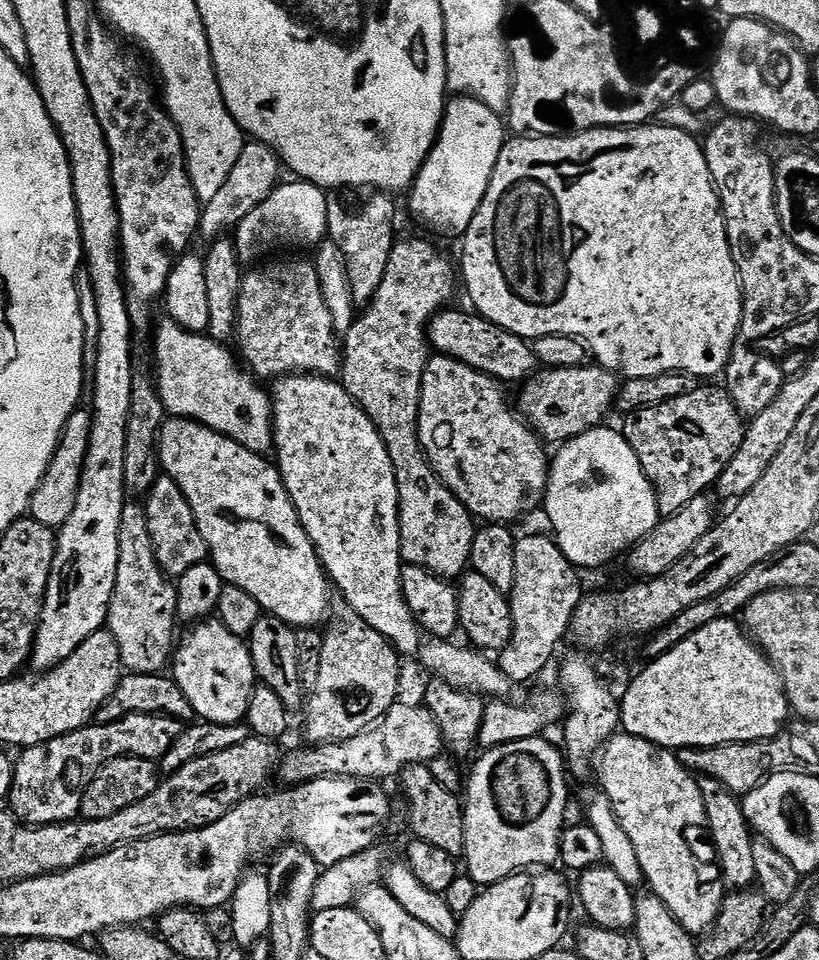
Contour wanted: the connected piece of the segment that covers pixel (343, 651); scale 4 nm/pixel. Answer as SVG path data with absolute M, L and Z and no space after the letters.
M355 614L347 615L334 621L324 632L318 686L310 690L306 700L307 743L312 746L354 738L376 725L398 703L400 653L378 634L378 630L374 630L374 626L368 626Z

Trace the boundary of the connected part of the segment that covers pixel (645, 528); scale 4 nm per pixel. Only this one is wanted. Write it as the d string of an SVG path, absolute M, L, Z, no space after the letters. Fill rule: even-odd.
M608 427L591 428L582 434L578 434L572 440L565 440L563 444L555 449L556 456L554 452L548 469L548 489L544 491L542 508L543 511L548 511L548 520L552 523L550 532L555 539L556 545L562 550L562 554L566 554L568 561L575 564L577 569L580 570L585 570L584 568L600 568L603 564L610 563L615 556L623 557L637 540L640 540L646 534L650 534L650 530L654 530L654 526L662 518L656 505L656 492L653 490L650 481L646 478L646 474L638 462L638 454L634 454L627 435L623 431L615 432L614 429Z

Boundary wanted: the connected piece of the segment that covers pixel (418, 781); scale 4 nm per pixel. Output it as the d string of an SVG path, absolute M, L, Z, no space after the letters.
M411 764L398 777L400 788L404 791L404 800L408 803L408 828L415 839L430 842L446 850L446 854L463 857L466 846L466 822L464 805L457 793L446 790L430 774L427 764Z

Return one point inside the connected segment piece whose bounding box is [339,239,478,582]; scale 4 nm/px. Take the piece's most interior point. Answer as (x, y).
(384, 352)

